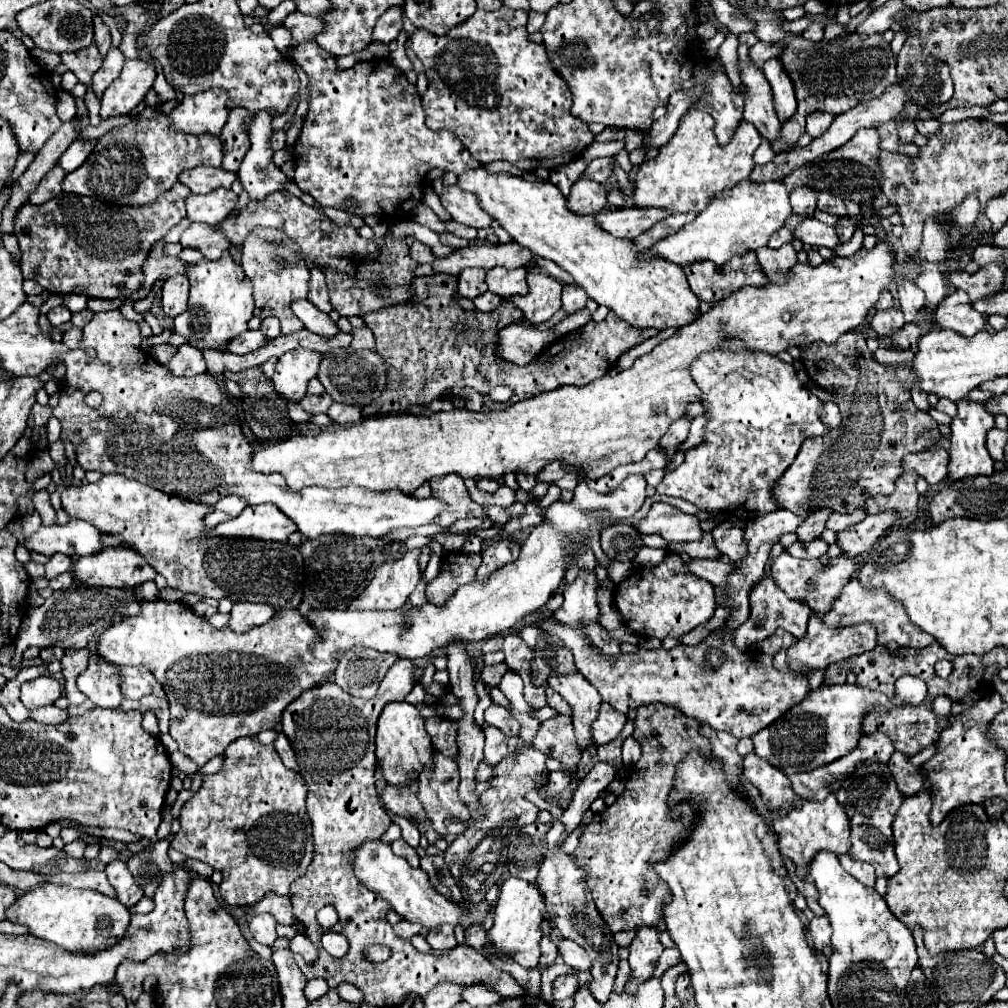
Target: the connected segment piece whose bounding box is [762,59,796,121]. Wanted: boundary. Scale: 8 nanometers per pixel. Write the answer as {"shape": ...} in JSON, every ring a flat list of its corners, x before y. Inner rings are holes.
{"shape":[[770,59,764,63,762,71,772,85,778,117,784,121,790,119,796,109,796,97,794,97,794,83,790,81,790,77,786,77,786,69,782,69,782,65,778,65,778,59]]}

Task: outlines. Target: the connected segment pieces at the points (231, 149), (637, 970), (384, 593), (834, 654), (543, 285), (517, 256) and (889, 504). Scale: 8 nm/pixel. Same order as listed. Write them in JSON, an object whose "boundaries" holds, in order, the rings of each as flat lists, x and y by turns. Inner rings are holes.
{"boundaries":[[[232,109,230,117,220,133,222,149,224,149,224,161,222,169,226,171,238,171,238,165,242,163,246,151,250,149,250,139,248,139,248,129,244,125,248,111,246,109]],[[648,927,638,929,638,935,630,945,630,957,628,957,632,977,624,989,630,989,630,993,634,993,634,989,638,989,642,981,648,981,656,969,662,951,664,949,660,949,656,929,648,929]],[[420,549,406,551,396,561,386,561,382,567,376,569,374,579,362,591,358,599,354,599,348,610,376,609,402,609,420,581,418,571,418,553]],[[814,613,814,615,810,615,806,637,798,639,786,651,788,653,788,669,792,673,798,673,798,675,810,675,816,669,826,669,832,663,838,663,838,661,844,661,848,657,866,653,874,647,876,647,876,629,872,623,860,623,860,625,852,625,852,627,830,629,822,623,822,617,818,617]],[[528,273,528,295,510,297,516,309,524,313,530,323,544,323,560,309,562,283,544,273]],[[508,243,508,245,470,245,466,249,458,249,452,255,444,259,434,261,434,271,436,273,448,273,448,275,458,275,466,267,482,267,482,269,492,269,492,267,506,267,506,269,516,269,516,267,536,267,536,259,530,253,530,249,518,245,518,243]],[[908,471,902,473,896,481,896,489,892,495,878,495,878,497,870,497,866,507,866,515,874,515,880,511,896,511,898,513,898,521,896,525,910,525,916,521,918,517,918,493,916,493,916,473]]]}

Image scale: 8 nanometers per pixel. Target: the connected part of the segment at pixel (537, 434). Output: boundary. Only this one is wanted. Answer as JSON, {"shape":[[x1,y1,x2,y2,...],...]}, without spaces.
{"shape":[[882,241,882,243,876,243,872,249,864,249,864,247,862,247,860,251,856,251,856,253,850,255,850,257,842,257,842,259,840,259,840,257,834,257,832,261,822,263,820,267,810,267,810,265,797,263,788,274,790,279,785,284,769,284,766,285,766,287,746,287,746,289,740,289,738,293,732,293,728,299,722,299,716,307,712,307,708,313,704,313,698,321,694,321,692,325,682,327,682,329,676,331,670,339,666,339,666,341,662,341,660,345,656,345,652,353,648,353,648,355,636,359,632,369,622,371,622,373,618,373,618,375,614,375,614,377,606,375,606,377,596,379,596,381,592,381,592,383,588,383,588,385,584,385,584,387,572,387,572,385,568,385,568,387,554,389,554,391,550,391,550,393,540,393,538,397,530,397,530,399,526,399,526,401,514,403,514,405,502,409,502,411,488,411,488,413,480,411,480,413,472,413,472,411,468,411,468,409,452,409,452,411,448,411,448,413,440,411,440,413,430,415,430,417,428,417,428,415,418,417,418,415,406,413,406,415,390,415,390,417,368,417,368,419,364,419,364,421,360,421,360,423,356,423,356,425,350,425,350,427,343,427,338,424,334,426,330,425,330,427,324,428,324,430,320,432,320,435,316,435,316,437,298,435,298,437,292,437,292,439,288,439,288,441,284,441,284,443,278,443,278,445,256,447,256,449,254,449,254,469,256,469,256,471,264,471,264,473,274,473,274,471,276,471,276,473,282,473,282,475,286,477,286,483,288,483,288,487,290,487,292,491,300,491,300,489,304,489,304,487,312,487,312,485,316,485,316,487,330,487,330,489,338,489,338,487,344,487,344,485,360,485,360,487,368,487,368,489,394,489,394,487,398,487,400,491,410,493,410,491,418,489,422,483,426,483,428,479,432,479,432,477,442,477,442,475,448,475,448,473,458,473,462,479,468,479,468,477,472,477,472,479,476,479,476,477,478,477,478,479,482,479,482,477,502,477,502,475,506,475,506,473,510,473,510,471,512,471,512,473,520,473,520,471,522,471,522,473,526,473,526,475,536,475,536,473,538,473,544,465,548,465,550,461,562,461,562,465,566,465,566,469,578,469,578,473,584,473,588,479,598,479,598,477,610,473,610,471,612,471,614,467,618,467,618,465,626,465,626,463,642,461,642,457,644,457,650,449,654,449,654,447,658,445,658,441,660,441,660,437,666,433,666,429,668,429,676,419,680,419,680,417,684,415,686,405,688,405,688,403,694,403,694,401,700,401,700,389,696,387,696,383,692,383,692,377,690,377,690,373,688,373,688,365,690,365,692,359,698,357,702,351,708,351,708,349,720,347,720,345,724,343,724,337,726,337,726,335,742,339,744,345,746,345,748,349,752,349,752,351,766,351,766,353,770,353,770,355,776,355,776,353,780,353,780,351,786,351,790,345,798,347,798,345,814,343,814,341,822,341,822,343,826,343,826,345,832,345,840,335,844,335,844,333,848,333,848,331,854,331,854,329,866,319,868,311,870,311,872,307,876,307,880,295,882,295,884,291,890,291,890,281,896,279,896,277,902,277,902,275,904,275,904,269,902,269,902,261,900,261,898,255,894,253,892,245,886,243,886,241]]}

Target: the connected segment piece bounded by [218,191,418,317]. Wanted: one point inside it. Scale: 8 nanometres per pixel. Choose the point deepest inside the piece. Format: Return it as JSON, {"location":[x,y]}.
{"location":[361,275]}

